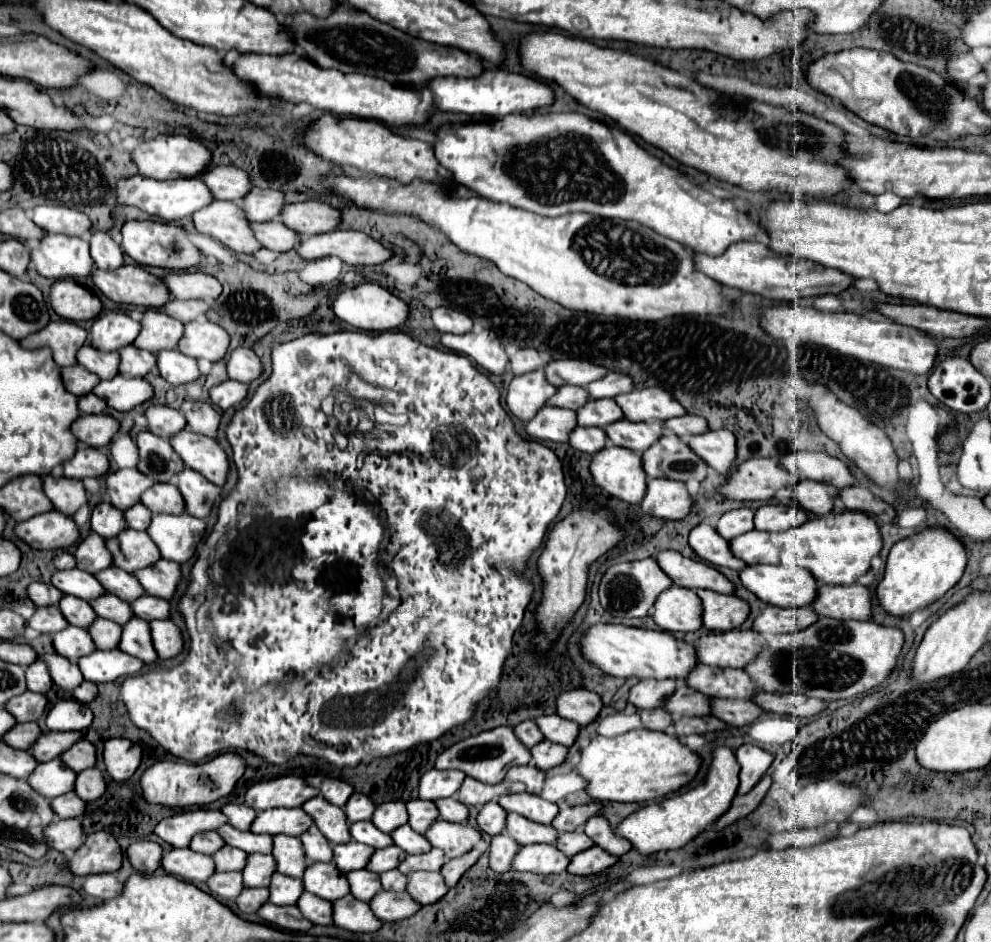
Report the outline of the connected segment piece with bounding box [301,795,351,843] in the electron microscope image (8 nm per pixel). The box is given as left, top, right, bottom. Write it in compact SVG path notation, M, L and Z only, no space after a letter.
M321 795L305 801L303 811L307 815L313 817L315 825L319 827L319 831L331 841L331 843L349 843L351 841L351 833L349 833L349 823L345 817L345 811L341 807L331 805L329 801L325 801Z

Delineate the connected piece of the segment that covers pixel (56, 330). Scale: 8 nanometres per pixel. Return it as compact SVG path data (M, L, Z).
M51 321L45 329L31 333L31 337L25 337L19 341L21 347L35 349L35 347L49 347L53 351L53 361L59 367L75 365L75 353L79 347L83 347L87 341L87 331L81 329L73 321Z

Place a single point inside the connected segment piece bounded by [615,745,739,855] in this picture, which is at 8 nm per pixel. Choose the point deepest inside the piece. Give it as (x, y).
(672, 823)

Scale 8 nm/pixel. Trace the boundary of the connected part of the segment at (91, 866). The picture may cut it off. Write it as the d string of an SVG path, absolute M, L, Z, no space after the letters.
M97 831L85 837L83 845L67 859L67 867L73 875L111 873L121 867L123 853L111 833Z

